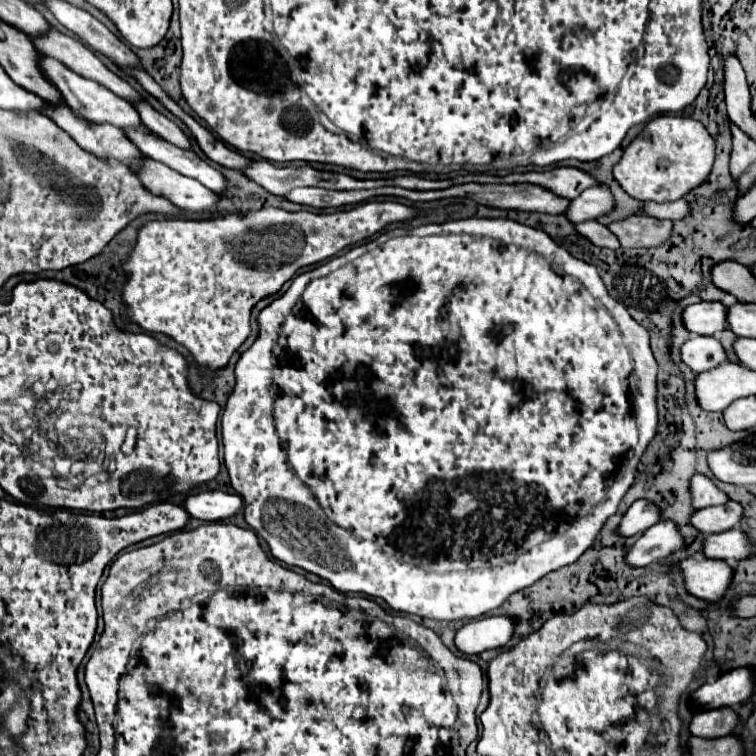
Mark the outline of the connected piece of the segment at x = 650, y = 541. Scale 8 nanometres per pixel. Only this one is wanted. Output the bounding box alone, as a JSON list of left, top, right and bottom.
[624,522,682,568]

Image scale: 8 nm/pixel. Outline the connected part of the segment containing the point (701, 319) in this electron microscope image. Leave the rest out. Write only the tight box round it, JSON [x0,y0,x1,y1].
[682,302,726,336]

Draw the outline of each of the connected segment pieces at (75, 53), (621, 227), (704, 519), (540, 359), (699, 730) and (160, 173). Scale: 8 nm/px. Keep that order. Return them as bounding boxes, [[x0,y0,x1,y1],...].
[[30,28,140,102],[608,216,672,248],[690,500,742,534],[222,218,658,620],[688,708,738,738],[132,158,218,212]]

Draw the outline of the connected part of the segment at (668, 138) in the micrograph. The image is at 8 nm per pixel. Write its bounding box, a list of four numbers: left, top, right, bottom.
[612,116,714,202]

